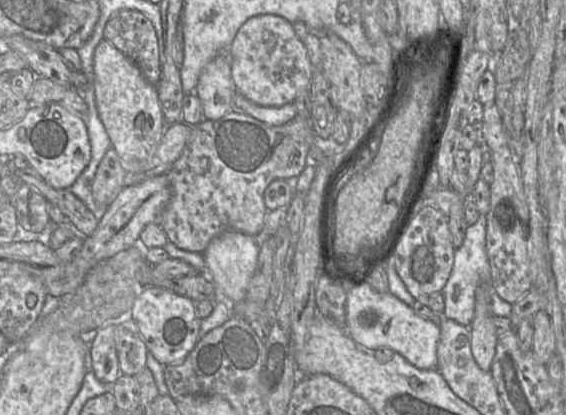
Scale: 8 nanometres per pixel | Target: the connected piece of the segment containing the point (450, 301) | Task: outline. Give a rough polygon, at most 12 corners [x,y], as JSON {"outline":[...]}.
{"outline":[[486,217],[466,229],[441,290],[442,316],[469,327],[492,284]]}

